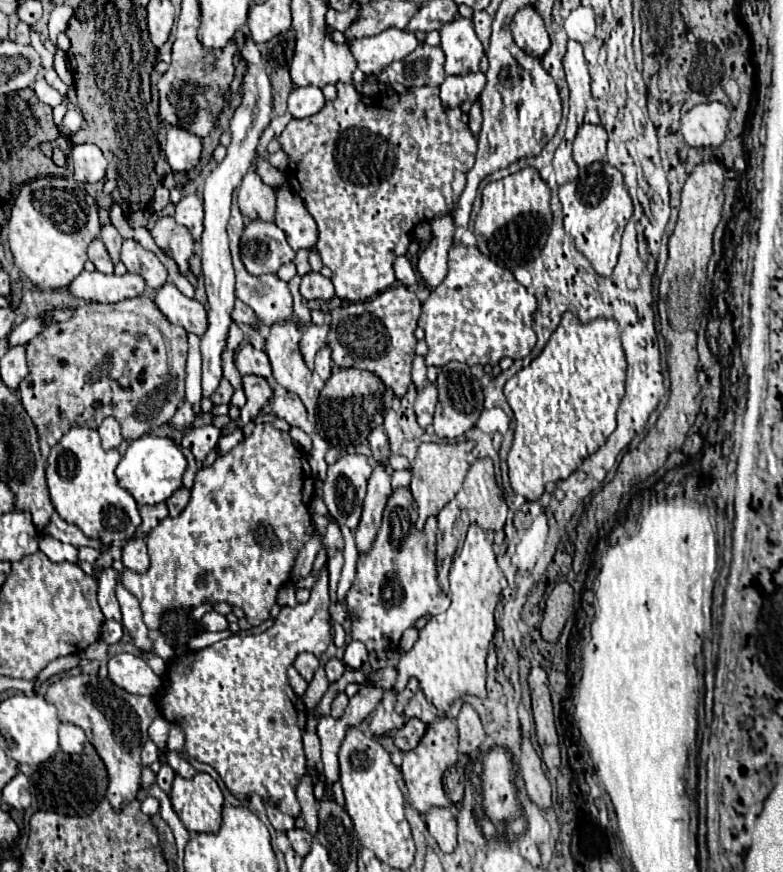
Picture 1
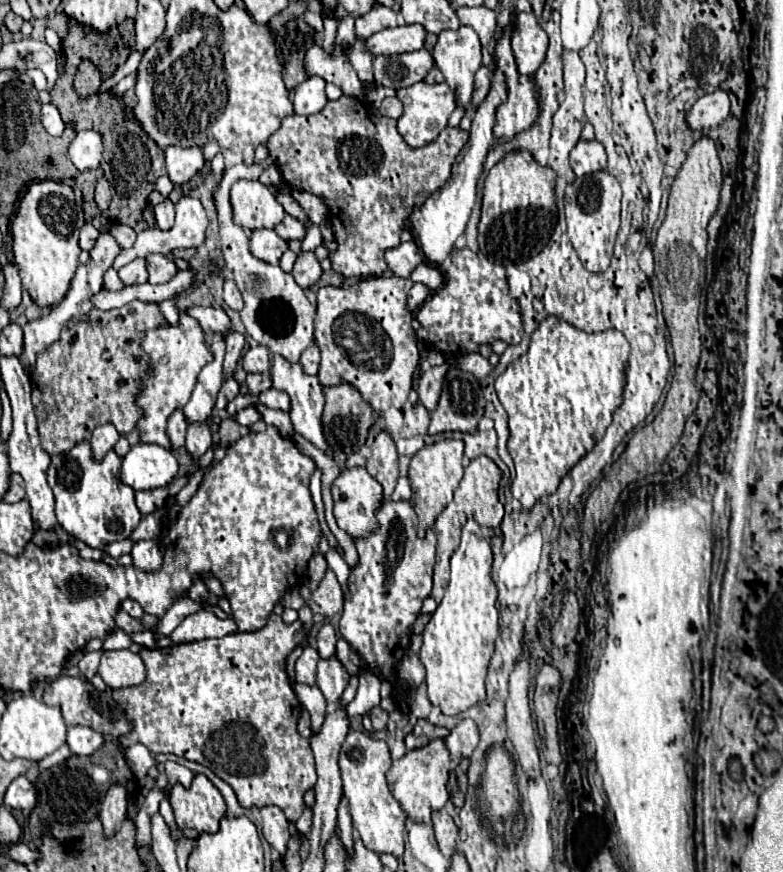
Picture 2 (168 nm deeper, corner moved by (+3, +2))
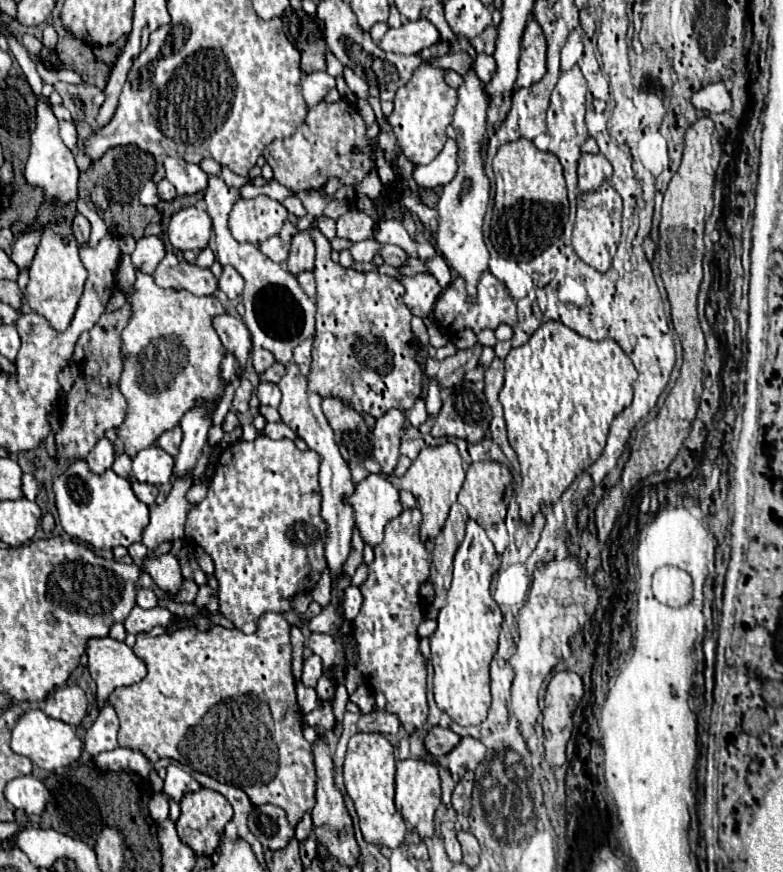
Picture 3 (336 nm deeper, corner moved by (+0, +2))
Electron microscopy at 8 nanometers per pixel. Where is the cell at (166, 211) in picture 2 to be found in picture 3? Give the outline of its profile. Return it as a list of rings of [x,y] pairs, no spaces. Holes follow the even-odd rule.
[[[162,179],[158,183],[158,195],[162,201],[172,201],[176,197],[176,191],[174,191],[174,185],[168,181],[168,179]]]

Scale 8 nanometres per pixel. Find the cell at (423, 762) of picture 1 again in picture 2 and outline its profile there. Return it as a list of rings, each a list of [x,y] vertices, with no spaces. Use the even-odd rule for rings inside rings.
[[[433,739],[425,747],[407,751],[401,759],[393,761],[393,767],[389,769],[389,775],[387,775],[389,787],[391,787],[391,793],[395,795],[395,799],[401,803],[401,807],[413,821],[429,823],[431,811],[441,809],[447,803],[447,799],[449,799],[449,793],[447,793],[449,767],[451,767],[451,757],[449,757],[445,739]]]

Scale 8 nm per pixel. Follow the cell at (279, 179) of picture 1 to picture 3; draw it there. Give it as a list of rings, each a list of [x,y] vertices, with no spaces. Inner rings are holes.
[[[312,229],[316,243],[316,335],[308,389],[322,399],[336,397],[358,413],[372,417],[396,407],[410,411],[422,393],[424,371],[418,365],[418,341],[412,335],[412,313],[404,303],[400,279],[380,273],[358,273],[330,259],[330,241]]]

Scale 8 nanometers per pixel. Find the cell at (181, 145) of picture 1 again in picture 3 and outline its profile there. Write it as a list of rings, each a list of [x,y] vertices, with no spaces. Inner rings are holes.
[[[168,157],[164,161],[164,167],[166,167],[166,179],[176,187],[178,195],[194,195],[206,189],[208,175],[200,169],[200,165]]]

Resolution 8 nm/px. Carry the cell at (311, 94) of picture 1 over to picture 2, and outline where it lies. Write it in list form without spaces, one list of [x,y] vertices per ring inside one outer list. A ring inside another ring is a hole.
[[[307,77],[293,93],[291,93],[291,103],[295,107],[297,115],[311,115],[319,113],[325,103],[325,81],[321,77]]]

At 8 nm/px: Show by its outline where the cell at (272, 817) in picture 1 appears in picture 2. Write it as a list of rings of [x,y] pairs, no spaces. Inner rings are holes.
[[[261,807],[261,817],[263,817],[263,837],[273,849],[285,853],[287,841],[291,837],[285,813],[279,807]]]

